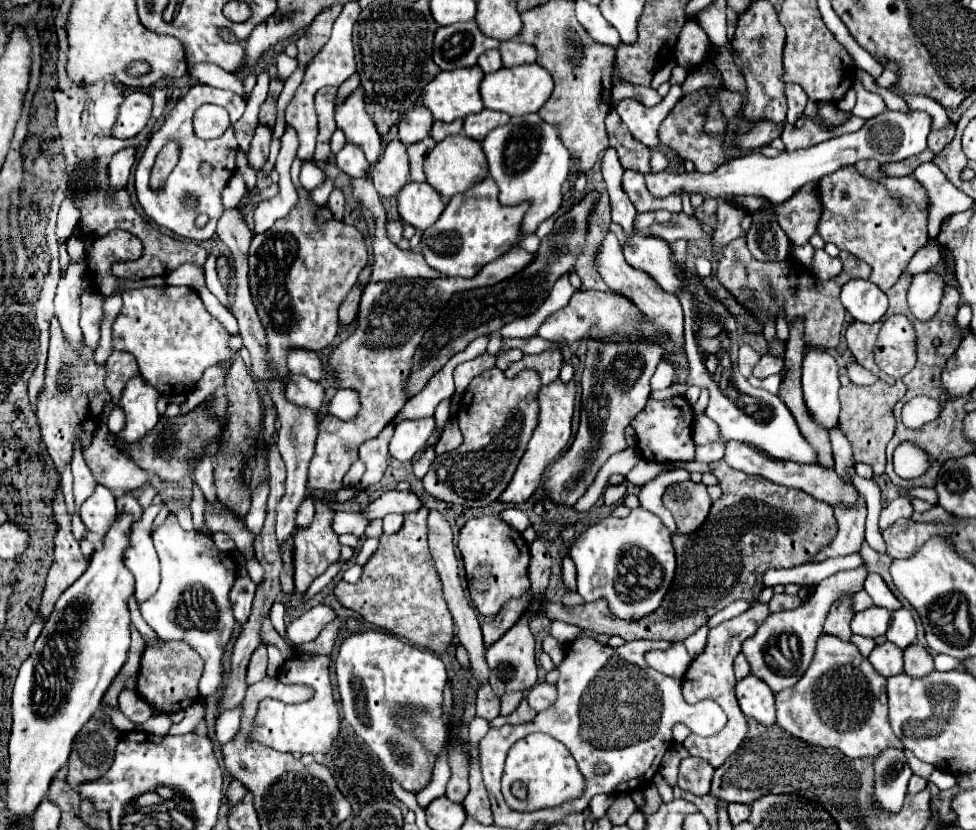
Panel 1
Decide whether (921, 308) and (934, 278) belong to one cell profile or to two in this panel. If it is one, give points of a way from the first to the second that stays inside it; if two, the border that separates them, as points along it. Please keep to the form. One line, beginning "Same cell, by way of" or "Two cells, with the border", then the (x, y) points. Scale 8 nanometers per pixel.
Same cell, by way of (934, 293)

